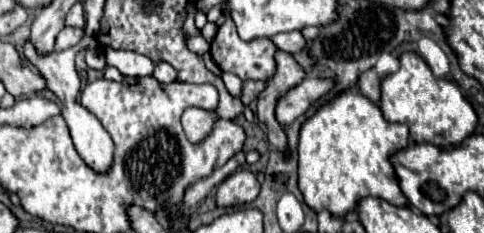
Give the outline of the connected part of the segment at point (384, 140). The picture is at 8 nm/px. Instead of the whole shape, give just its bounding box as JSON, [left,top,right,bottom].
[298,88,408,216]

